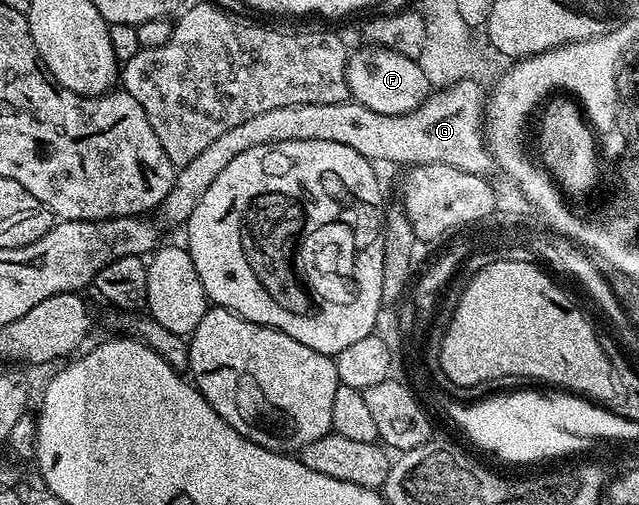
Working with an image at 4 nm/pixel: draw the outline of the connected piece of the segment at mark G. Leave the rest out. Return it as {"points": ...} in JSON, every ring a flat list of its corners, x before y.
{"points":[[476,80,459,81,449,87,442,87,425,97,418,108,407,114,375,114,375,110,367,110,367,106,358,104,352,99,343,102,311,102,299,106,281,106,279,110,267,110,264,114,257,114,255,118,249,118,243,122,243,126,234,126,227,130,207,150,201,151,195,159,187,162,187,166,176,169,173,177,173,188,167,194,159,209,160,215,165,215,169,224,188,225,195,206,199,206,199,198,207,194,207,186,223,174,223,170,237,157,243,154,243,150,251,150,251,146,263,146,275,142,339,142,343,146,351,146,351,150,359,150,363,158,380,162,386,160,389,164,405,164,404,166,416,166,419,164,442,164,443,166,455,166,455,170,463,170,467,174,481,176,481,168,489,164,485,160,485,152,481,152,481,136,477,136,477,112,486,115,487,92]]}

